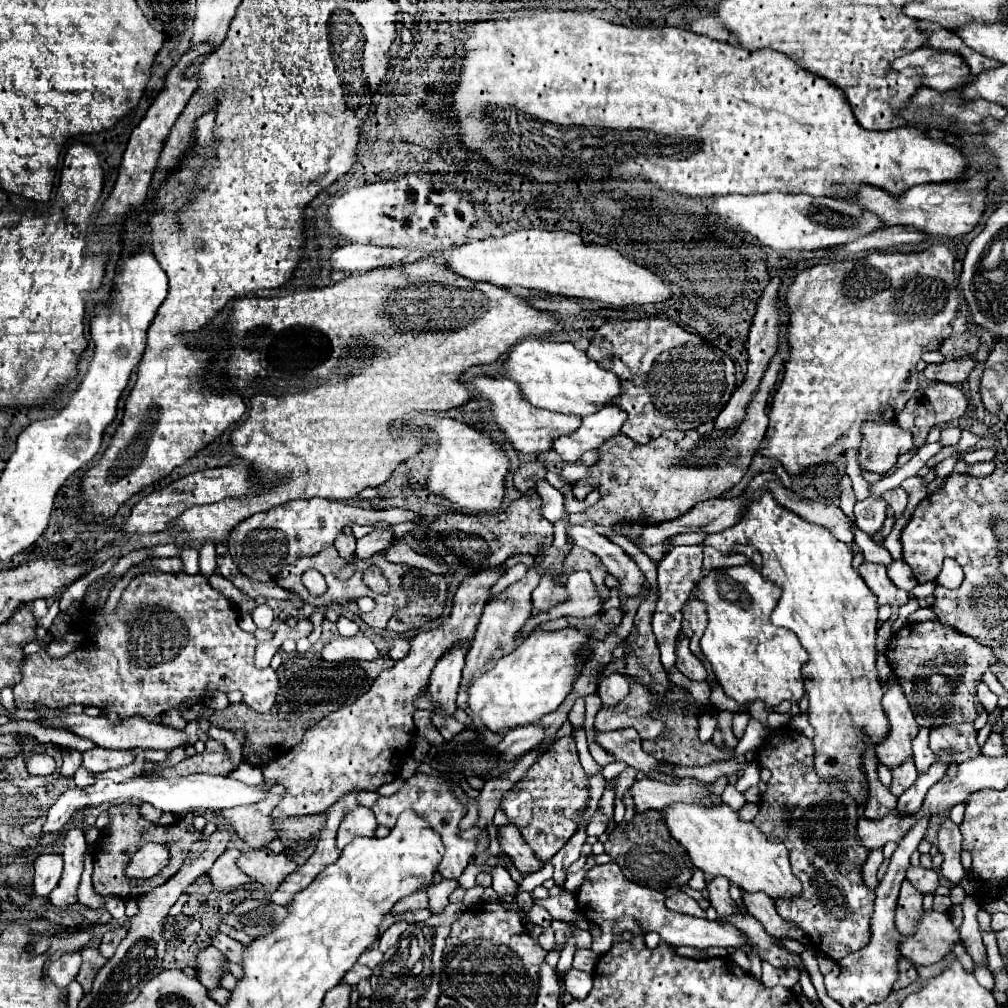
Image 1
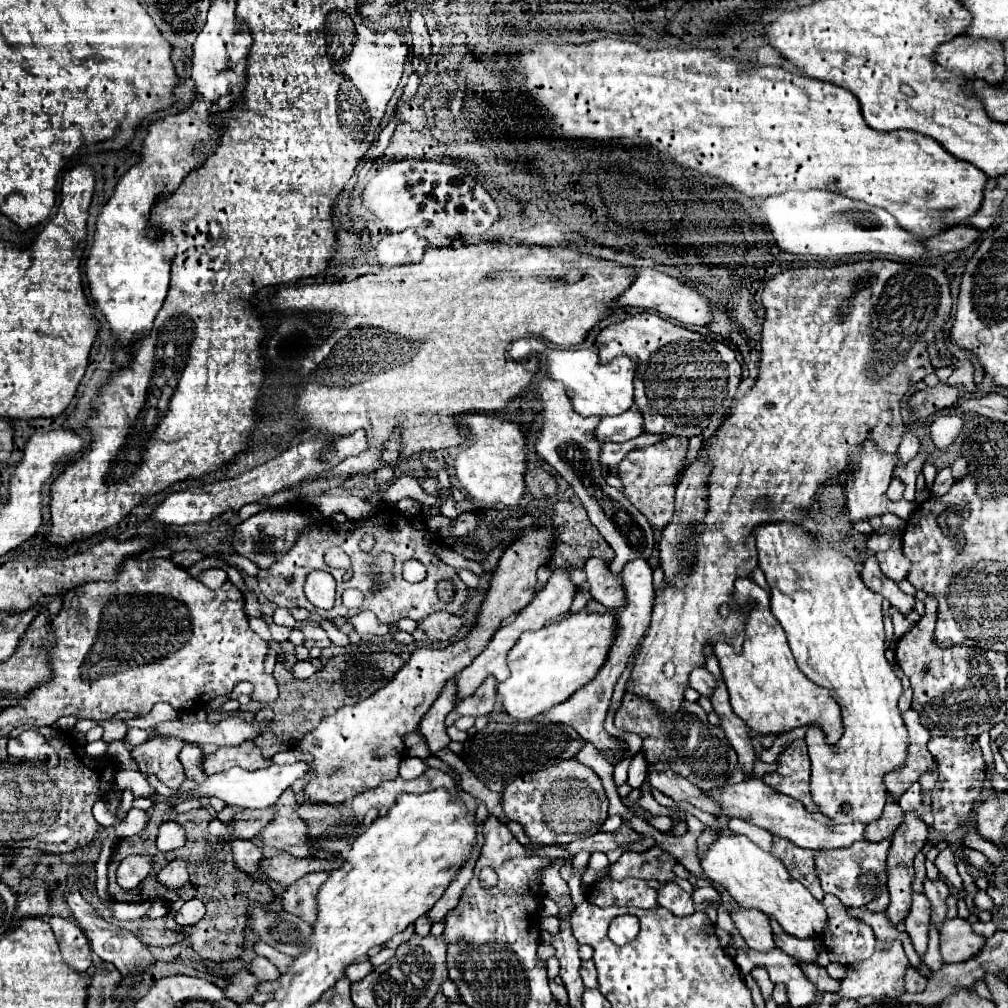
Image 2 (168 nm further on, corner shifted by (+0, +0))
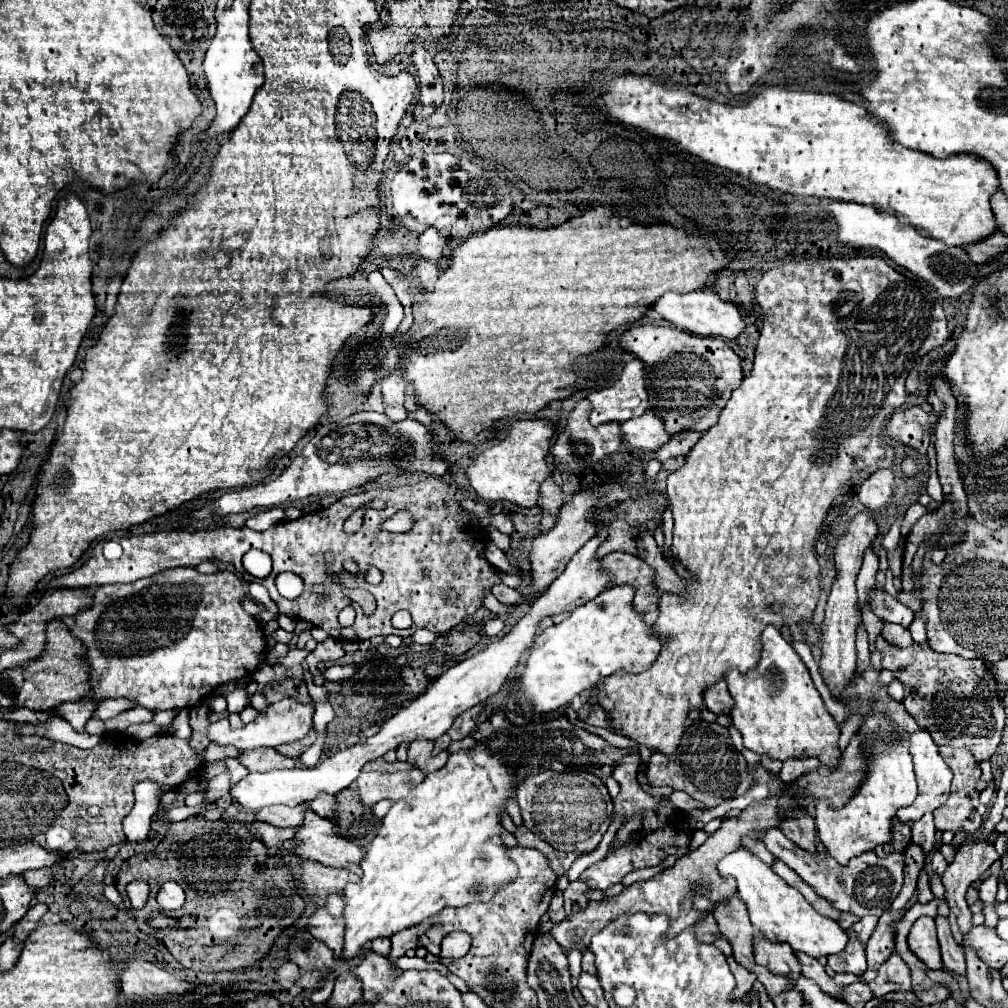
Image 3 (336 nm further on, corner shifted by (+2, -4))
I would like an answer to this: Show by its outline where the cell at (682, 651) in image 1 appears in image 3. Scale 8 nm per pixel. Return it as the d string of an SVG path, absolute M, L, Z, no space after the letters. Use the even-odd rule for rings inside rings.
M724 679L706 689L706 693L704 693L704 703L706 703L706 707L708 707L712 713L716 713L716 715L722 715L722 713L728 715L728 713L732 711L734 699L730 697Z

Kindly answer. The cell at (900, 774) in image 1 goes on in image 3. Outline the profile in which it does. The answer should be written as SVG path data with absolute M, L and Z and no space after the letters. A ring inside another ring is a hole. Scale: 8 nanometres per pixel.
M926 813L920 821L912 823L912 843L920 845L924 849L924 855L928 855L934 847L934 817L930 813Z

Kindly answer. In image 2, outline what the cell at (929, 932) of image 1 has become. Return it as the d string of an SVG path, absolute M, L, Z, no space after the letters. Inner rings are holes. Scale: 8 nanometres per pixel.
M954 917L940 925L940 955L944 963L966 961L984 945L984 937L974 935L968 921Z

